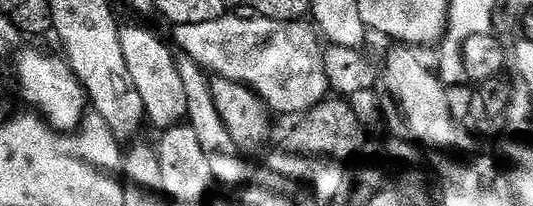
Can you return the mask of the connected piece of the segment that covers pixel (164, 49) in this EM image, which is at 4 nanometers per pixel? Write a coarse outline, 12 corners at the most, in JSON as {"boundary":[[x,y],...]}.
{"boundary":[[123,23],[124,62],[149,123],[188,110],[175,53],[156,33]]}

